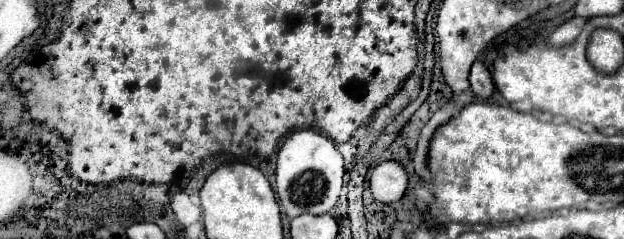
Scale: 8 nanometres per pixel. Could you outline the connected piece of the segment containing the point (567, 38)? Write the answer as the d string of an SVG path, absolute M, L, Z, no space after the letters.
M575 16L571 18L569 22L561 24L551 36L549 36L549 44L553 46L565 46L565 44L571 44L583 30L583 26L587 24L589 18L581 18L581 16Z

